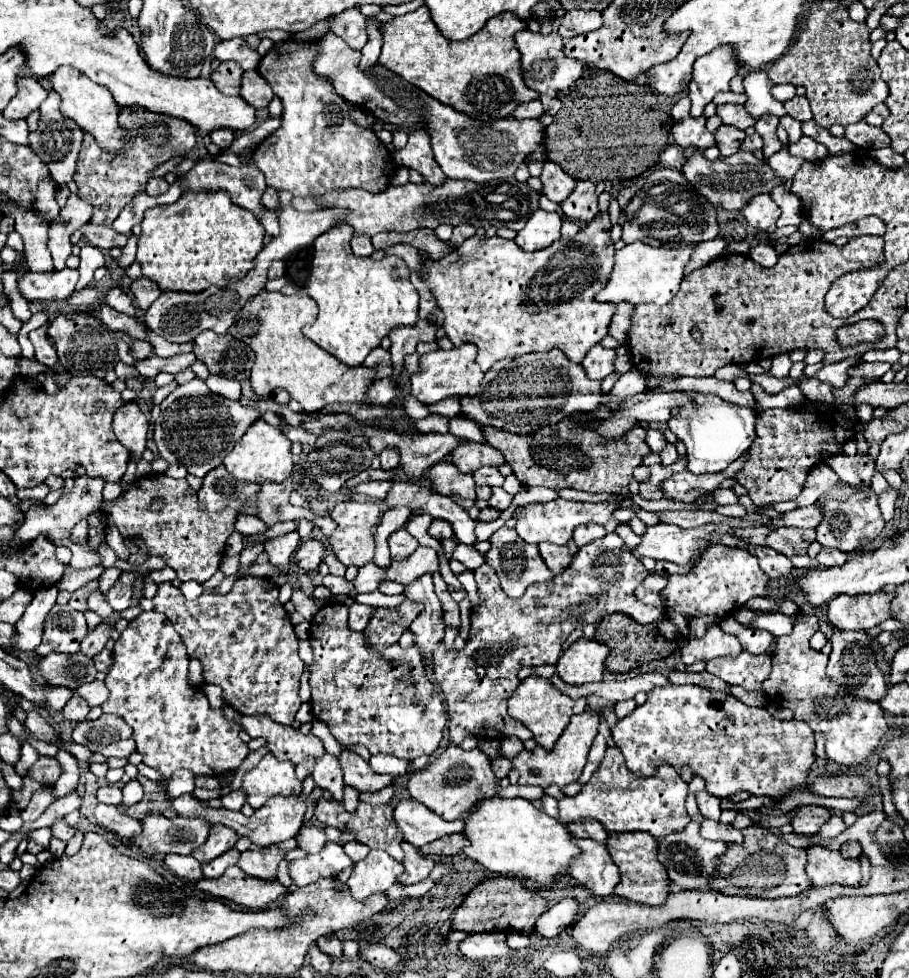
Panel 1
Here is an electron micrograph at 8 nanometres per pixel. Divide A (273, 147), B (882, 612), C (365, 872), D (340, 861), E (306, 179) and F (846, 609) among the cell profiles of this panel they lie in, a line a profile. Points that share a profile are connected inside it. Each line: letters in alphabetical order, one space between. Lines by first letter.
A E
B F
C
D

